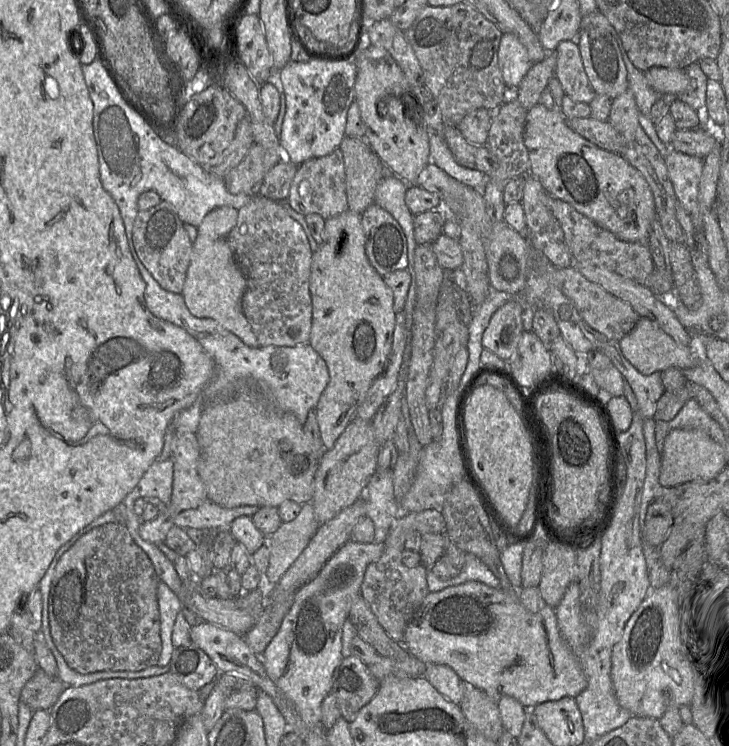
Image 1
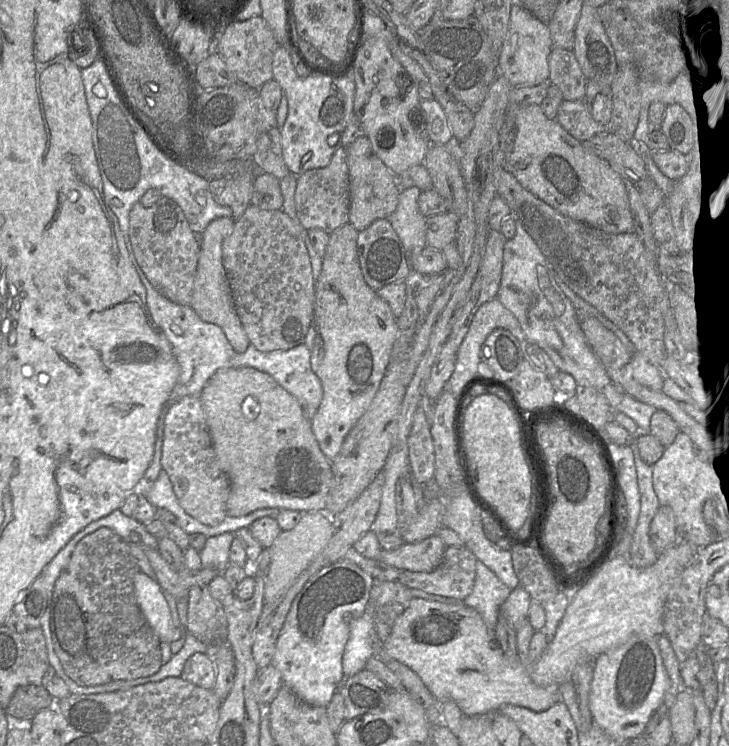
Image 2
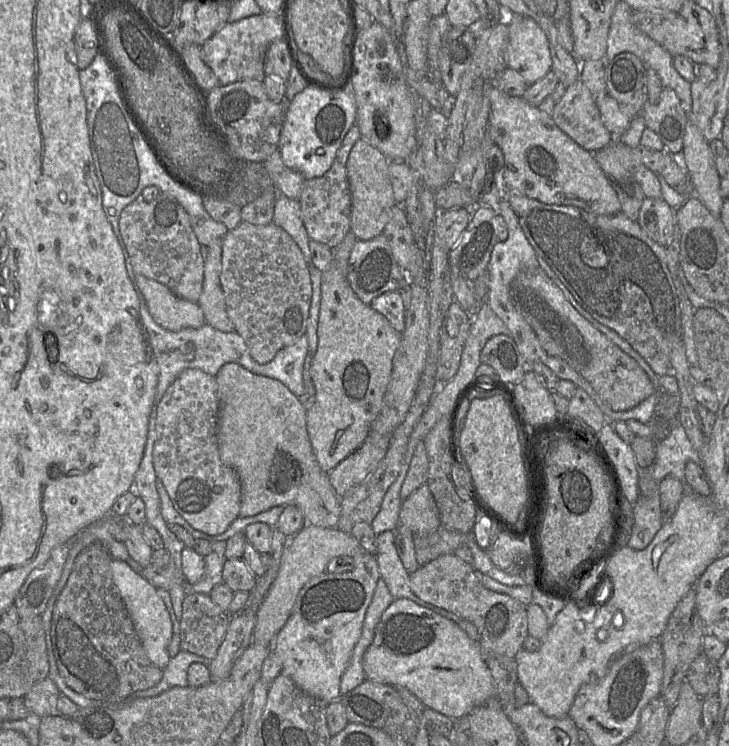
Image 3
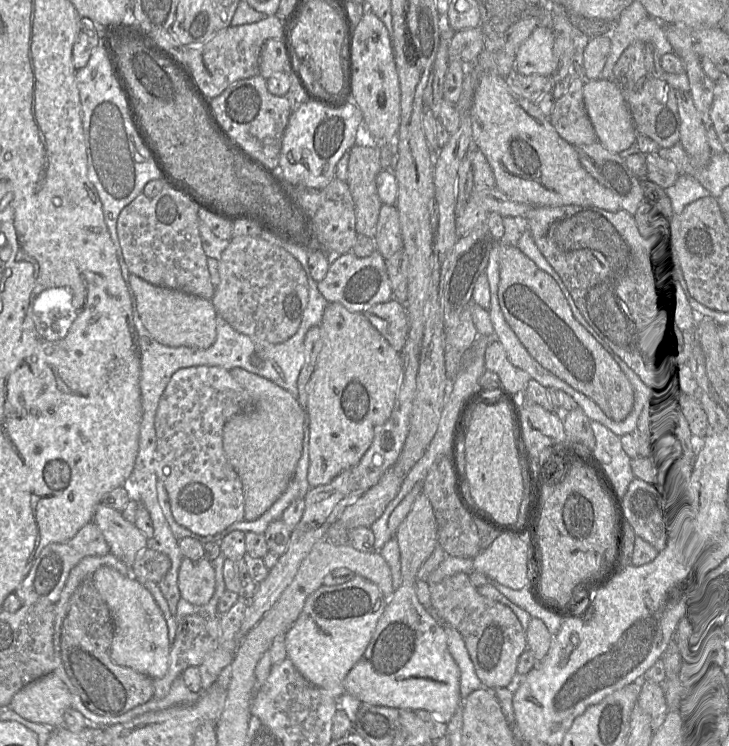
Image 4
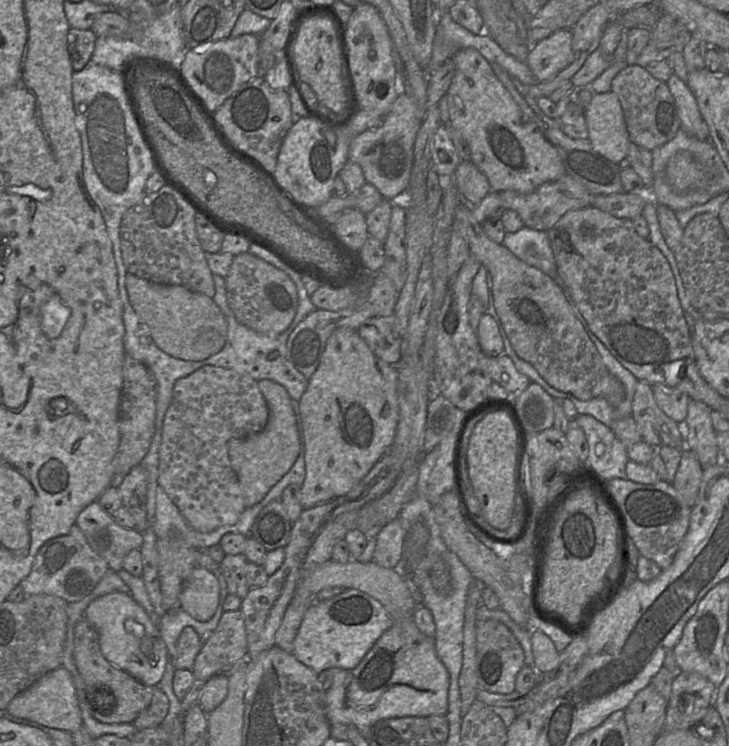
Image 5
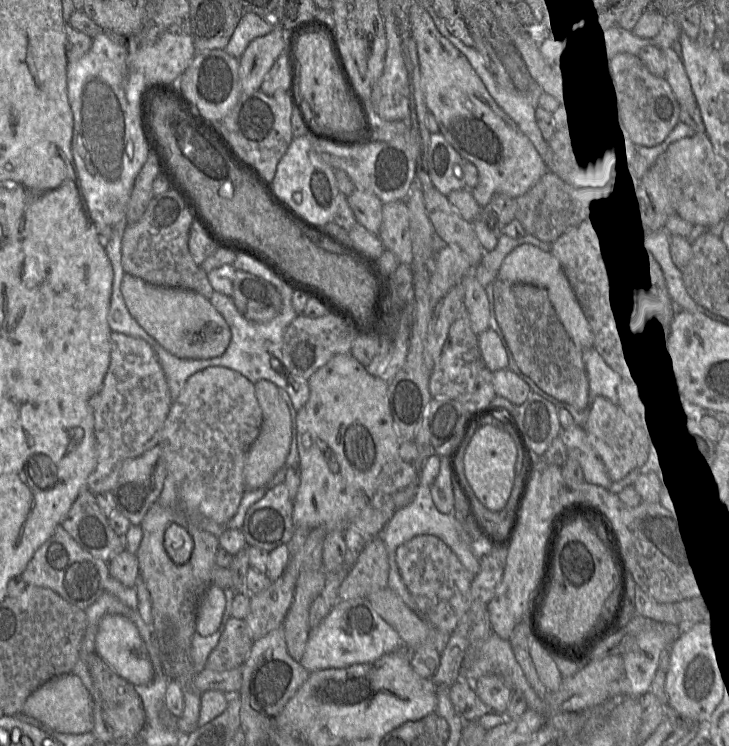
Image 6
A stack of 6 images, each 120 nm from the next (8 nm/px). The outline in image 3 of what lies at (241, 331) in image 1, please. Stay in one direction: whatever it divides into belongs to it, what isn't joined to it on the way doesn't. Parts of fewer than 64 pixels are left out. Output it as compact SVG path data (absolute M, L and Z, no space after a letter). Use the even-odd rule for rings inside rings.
M215 238L207 246L203 289L197 303L203 311L206 324L223 332L234 332L234 325L227 314L220 283L222 243L222 238Z

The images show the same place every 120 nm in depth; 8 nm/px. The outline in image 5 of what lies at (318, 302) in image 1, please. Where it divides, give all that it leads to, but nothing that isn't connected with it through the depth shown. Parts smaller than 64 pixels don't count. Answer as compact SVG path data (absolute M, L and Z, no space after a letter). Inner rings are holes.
M339 327L335 329L329 336L319 364L315 372L308 380L307 388L299 400L299 409L305 442L306 468L305 479L300 489L300 502L303 510L347 495L360 483L360 481L369 473L372 467L392 446L398 424L397 379L398 372L396 366L388 364L379 359L371 351L365 340L358 334L356 329Z

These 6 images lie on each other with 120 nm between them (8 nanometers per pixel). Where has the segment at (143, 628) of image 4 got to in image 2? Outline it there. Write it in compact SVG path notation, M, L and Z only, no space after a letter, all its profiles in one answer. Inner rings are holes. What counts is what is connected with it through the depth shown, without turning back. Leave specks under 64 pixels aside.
M139 571L134 575L134 594L140 610L160 642L172 643L180 638L163 589L156 579Z

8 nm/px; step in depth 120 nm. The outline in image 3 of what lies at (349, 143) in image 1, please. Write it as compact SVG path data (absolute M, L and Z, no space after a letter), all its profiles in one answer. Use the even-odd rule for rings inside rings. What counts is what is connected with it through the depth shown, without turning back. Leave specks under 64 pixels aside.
M360 138L353 145L346 163L351 191L350 231L358 240L371 240L382 234L391 210L396 205L389 177L390 160L377 148Z

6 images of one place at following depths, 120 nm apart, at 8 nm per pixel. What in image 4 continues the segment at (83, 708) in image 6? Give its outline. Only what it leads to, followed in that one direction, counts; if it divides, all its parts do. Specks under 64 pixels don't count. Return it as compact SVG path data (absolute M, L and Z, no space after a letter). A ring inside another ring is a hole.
M53 672L23 687L9 705L22 718L51 728L64 726L64 713L70 707L70 692Z

